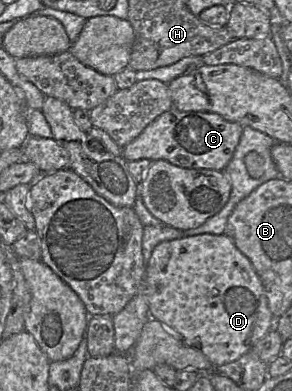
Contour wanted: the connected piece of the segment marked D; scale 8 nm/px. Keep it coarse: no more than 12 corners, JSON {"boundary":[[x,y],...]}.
{"boundary":[[224,234],[160,242],[149,315],[213,367],[274,326]]}

